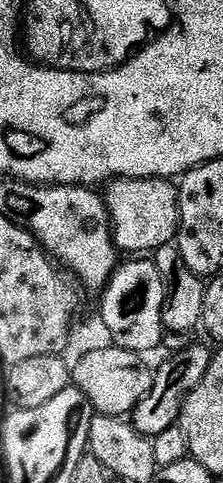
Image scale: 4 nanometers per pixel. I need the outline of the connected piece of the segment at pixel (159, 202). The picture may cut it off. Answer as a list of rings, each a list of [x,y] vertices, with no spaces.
[[[114,179],[107,184],[103,197],[112,222],[112,240],[121,252],[132,251],[128,253],[140,257],[145,253],[154,253],[160,247],[167,247],[175,240],[180,229],[180,192],[173,180]]]

